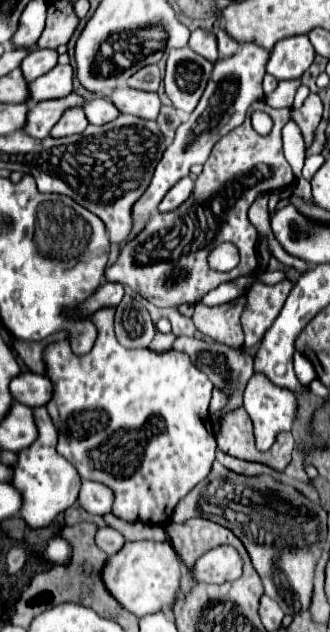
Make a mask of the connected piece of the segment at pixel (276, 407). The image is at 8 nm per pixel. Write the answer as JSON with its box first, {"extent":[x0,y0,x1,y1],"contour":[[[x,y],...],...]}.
{"extent":[243,377,297,451],"contour":[[[253,377],[243,393],[243,407],[253,419],[253,431],[255,431],[256,447],[261,451],[267,451],[274,443],[276,433],[291,429],[291,421],[297,415],[297,401],[295,395],[289,389],[281,389],[273,385],[267,377]]]}

